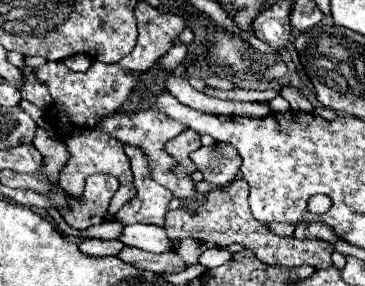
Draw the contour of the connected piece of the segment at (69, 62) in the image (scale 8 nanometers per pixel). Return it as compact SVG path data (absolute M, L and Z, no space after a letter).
M73 54L73 56L67 56L65 60L61 60L69 70L73 70L73 72L81 72L81 70L87 70L89 68L89 64L91 64L91 60L89 58L85 58L83 54Z

